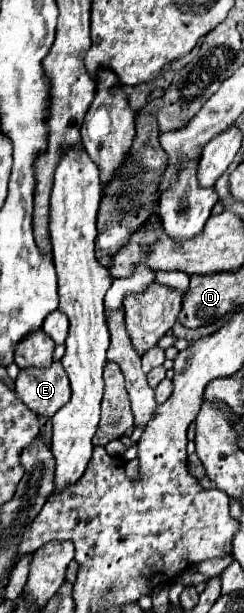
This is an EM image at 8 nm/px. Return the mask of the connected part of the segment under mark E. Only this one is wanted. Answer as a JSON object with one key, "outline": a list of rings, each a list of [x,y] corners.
{"outline":[[[60,362],[48,368],[20,370],[16,396],[38,416],[52,418],[70,400],[70,382]]]}

